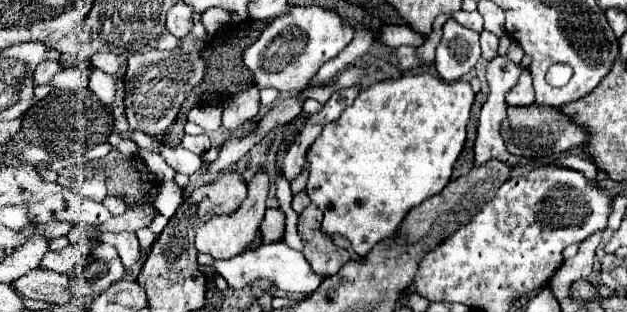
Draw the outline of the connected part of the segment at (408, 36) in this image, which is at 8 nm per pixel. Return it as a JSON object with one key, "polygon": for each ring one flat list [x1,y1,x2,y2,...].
{"polygon":[[383,26,381,30,381,42,391,46,391,48,399,48,401,44,407,44,407,46,421,46,425,42,427,36,421,36,417,34,415,30,411,30,409,26]]}

